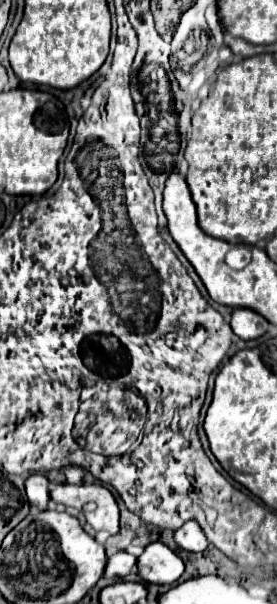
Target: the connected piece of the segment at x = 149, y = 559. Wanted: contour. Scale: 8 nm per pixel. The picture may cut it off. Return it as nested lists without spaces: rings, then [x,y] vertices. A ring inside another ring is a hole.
[[[152,542],[138,556],[138,576],[148,584],[174,584],[184,572],[184,562],[166,544]]]

